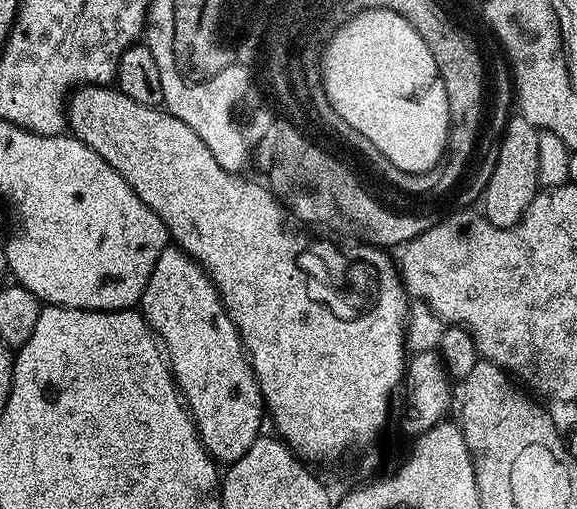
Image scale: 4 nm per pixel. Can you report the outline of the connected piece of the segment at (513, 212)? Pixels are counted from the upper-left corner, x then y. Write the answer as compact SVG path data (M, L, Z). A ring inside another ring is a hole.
M521 114L512 115L505 125L497 144L498 160L481 197L482 213L498 228L512 228L522 219L523 213L539 192L537 142L540 131Z

